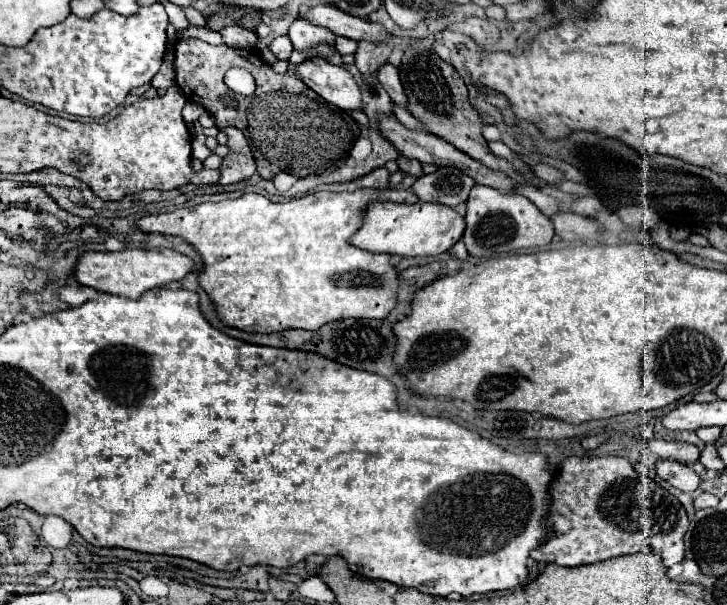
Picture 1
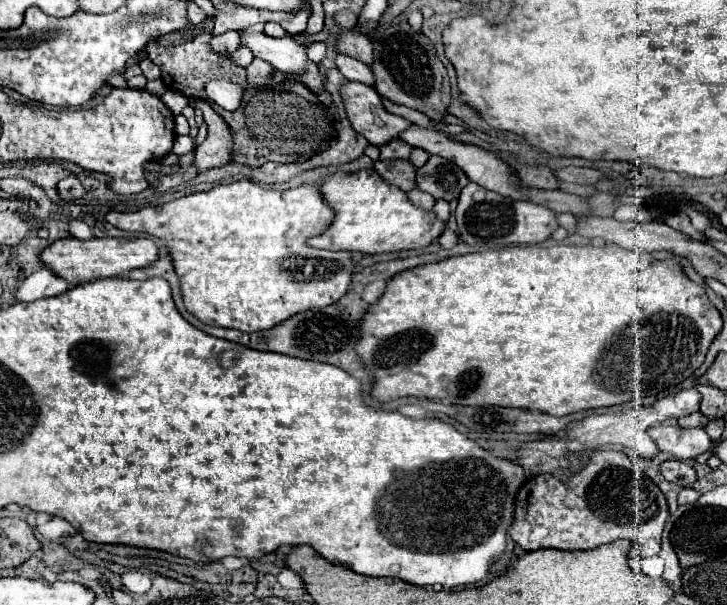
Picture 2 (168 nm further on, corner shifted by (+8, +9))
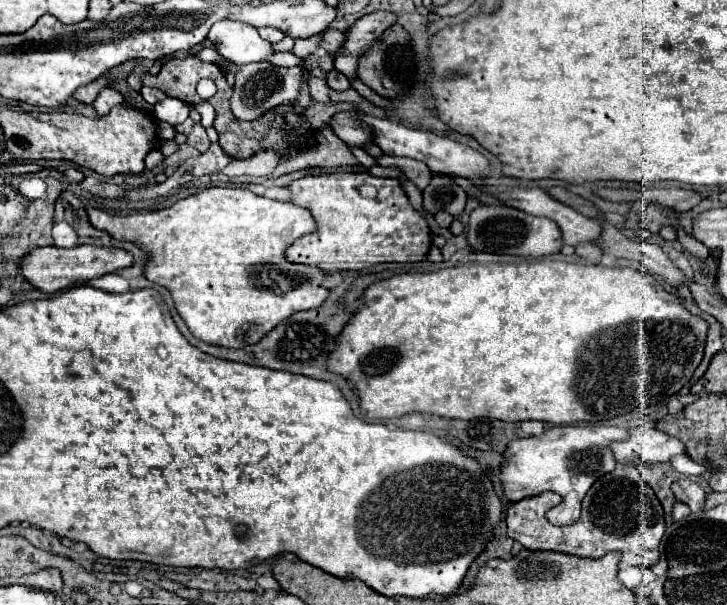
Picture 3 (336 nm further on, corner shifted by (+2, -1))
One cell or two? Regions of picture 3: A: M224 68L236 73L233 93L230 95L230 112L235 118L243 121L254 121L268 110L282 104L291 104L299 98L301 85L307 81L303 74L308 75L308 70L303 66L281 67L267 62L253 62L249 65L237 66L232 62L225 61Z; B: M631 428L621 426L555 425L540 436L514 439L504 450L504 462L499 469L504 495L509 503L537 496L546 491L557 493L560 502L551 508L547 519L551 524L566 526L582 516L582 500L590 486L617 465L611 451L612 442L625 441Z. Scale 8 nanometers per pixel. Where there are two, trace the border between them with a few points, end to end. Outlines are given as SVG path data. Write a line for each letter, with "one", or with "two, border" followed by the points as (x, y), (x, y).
A: one
B: one

